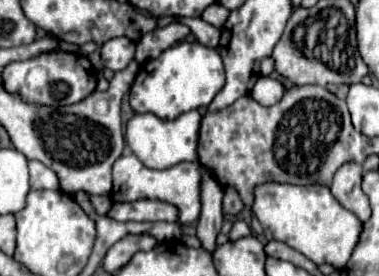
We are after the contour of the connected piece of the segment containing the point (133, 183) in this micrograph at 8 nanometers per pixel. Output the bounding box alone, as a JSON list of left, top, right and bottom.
[111,153,201,225]

